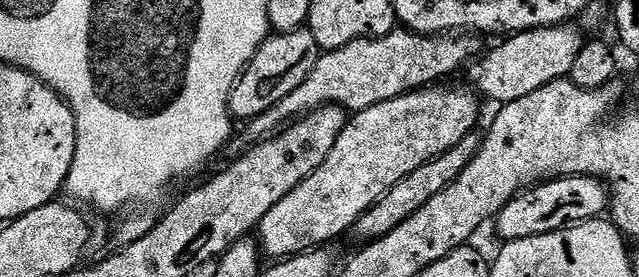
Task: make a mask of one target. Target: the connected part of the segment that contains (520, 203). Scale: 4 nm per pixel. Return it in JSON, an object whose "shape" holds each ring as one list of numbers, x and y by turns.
{"shape":[[556,176,518,192,494,217,500,241,533,238,580,224,582,220,602,217,609,208,609,193,604,181,596,176]]}

